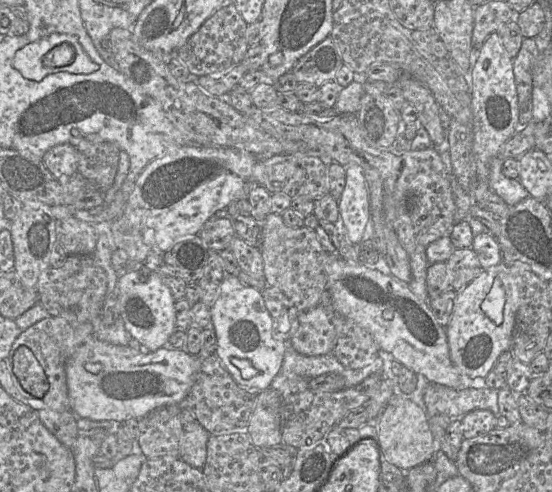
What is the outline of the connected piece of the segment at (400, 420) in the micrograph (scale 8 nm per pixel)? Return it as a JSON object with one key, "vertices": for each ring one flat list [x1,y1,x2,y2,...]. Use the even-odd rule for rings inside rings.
{"vertices":[[378,350,378,357,383,361,382,381,394,381,394,394,383,408,377,421,377,441,386,460,403,471,432,461,434,457,434,438,428,423,428,416,417,404,408,399,407,395,397,390,396,376,392,373,392,361,395,359,390,353]]}

